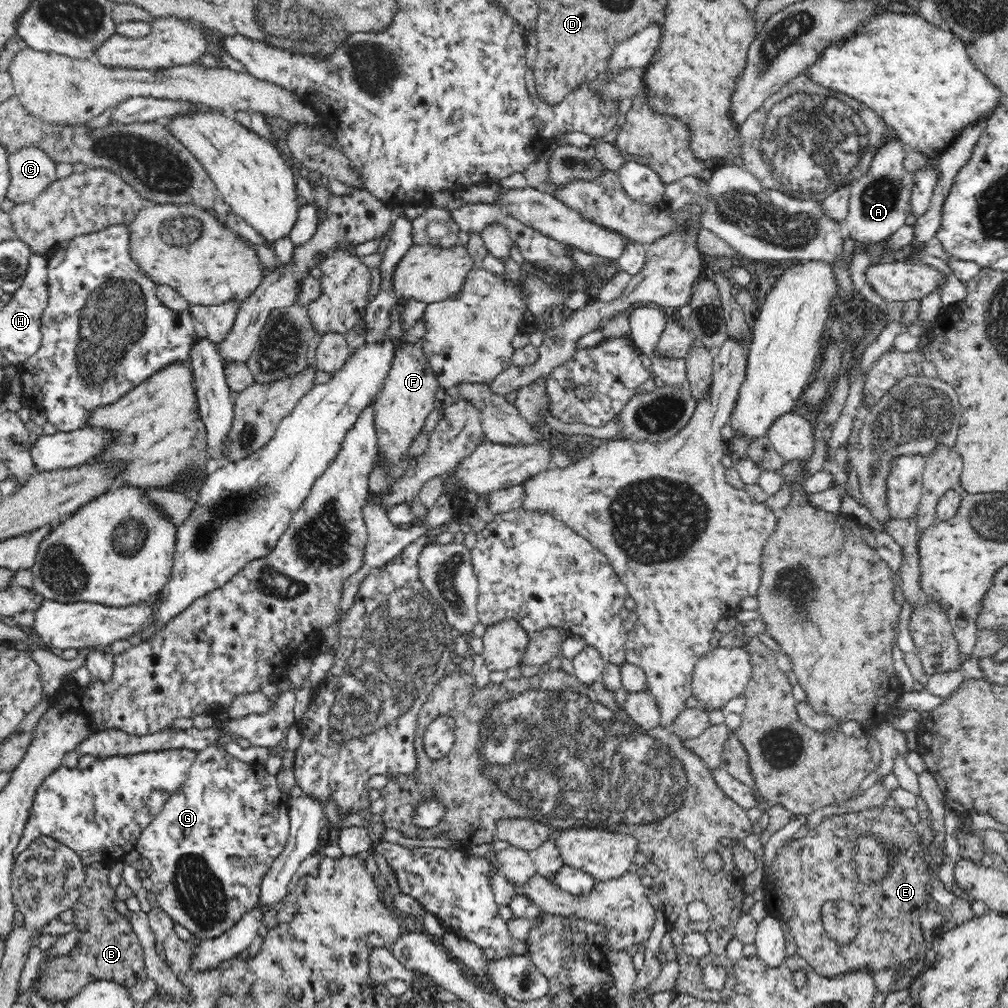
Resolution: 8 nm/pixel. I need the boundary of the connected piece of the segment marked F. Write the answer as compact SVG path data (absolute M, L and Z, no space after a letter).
M399 340L400 348L396 350L390 371L387 373L384 385L381 387L380 393L377 395L375 417L376 417L376 435L378 435L379 450L381 456L396 465L400 462L400 458L406 454L410 442L423 430L428 414L435 409L435 400L442 394L440 382L436 377L436 372L432 369L428 357L424 355L423 345L418 341Z

